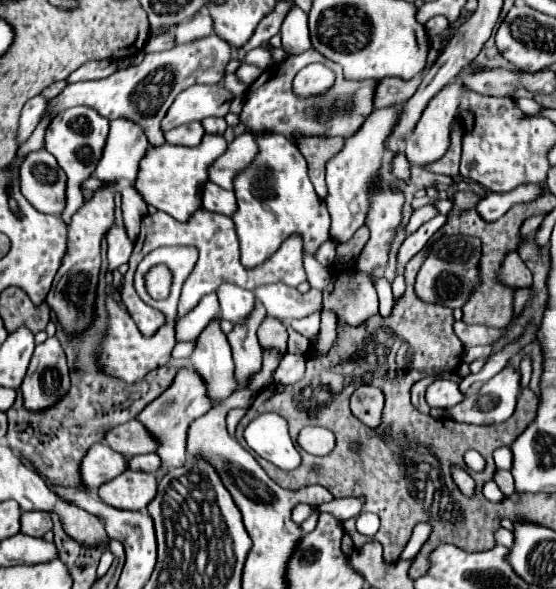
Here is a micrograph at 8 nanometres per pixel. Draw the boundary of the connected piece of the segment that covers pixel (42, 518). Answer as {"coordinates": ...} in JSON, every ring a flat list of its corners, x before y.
{"coordinates":[[25,511,21,515,21,533,43,537,53,527,53,519,47,511]]}

